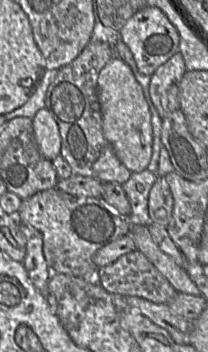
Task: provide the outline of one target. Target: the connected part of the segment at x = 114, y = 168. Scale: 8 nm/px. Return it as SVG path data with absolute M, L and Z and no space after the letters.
M89 41L80 54L58 69L45 95L45 108L58 124L62 156L73 174L93 177L101 182L125 183L131 176L116 156L112 145L102 131L102 113L99 103L97 80L101 69L116 56L115 45L102 41Z

